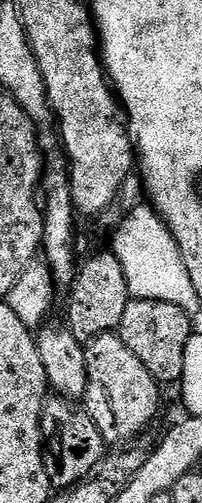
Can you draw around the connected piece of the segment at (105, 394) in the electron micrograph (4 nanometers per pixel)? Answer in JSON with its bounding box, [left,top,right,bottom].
[84,338,156,446]

